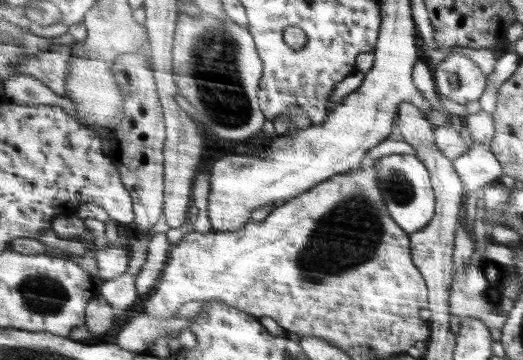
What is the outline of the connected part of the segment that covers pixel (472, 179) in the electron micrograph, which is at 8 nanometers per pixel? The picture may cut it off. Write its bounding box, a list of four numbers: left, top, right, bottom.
[452,144,504,192]

